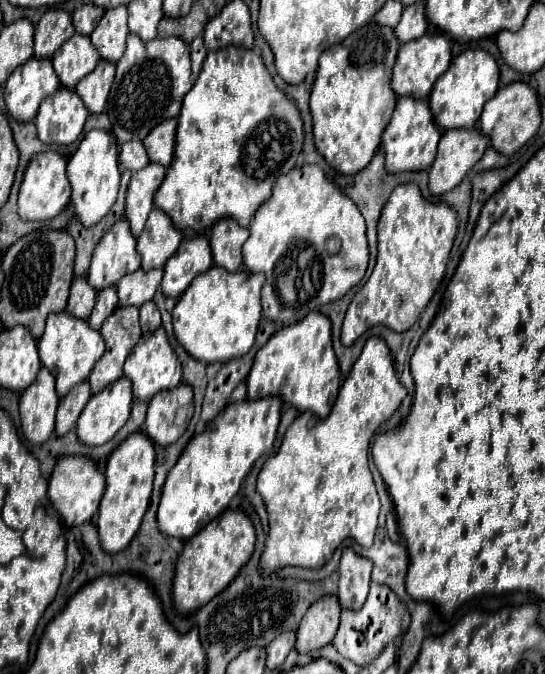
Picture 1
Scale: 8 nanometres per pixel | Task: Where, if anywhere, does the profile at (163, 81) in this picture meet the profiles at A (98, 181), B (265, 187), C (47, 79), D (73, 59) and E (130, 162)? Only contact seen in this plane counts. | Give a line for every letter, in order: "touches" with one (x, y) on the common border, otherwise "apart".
A: touches (115, 137)
B: touches (183, 99)
C: apart
D: apart
E: touches (131, 140)

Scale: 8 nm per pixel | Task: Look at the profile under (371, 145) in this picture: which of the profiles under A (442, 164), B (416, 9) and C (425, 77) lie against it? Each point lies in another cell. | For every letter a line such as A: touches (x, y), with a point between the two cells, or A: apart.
A: apart
B: touches (396, 36)
C: touches (392, 72)

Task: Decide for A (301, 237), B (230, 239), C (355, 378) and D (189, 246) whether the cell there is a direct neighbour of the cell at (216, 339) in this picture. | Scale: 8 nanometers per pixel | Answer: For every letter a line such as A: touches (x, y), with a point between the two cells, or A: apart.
A: touches (262, 286)
B: touches (227, 270)
C: apart
D: touches (194, 278)

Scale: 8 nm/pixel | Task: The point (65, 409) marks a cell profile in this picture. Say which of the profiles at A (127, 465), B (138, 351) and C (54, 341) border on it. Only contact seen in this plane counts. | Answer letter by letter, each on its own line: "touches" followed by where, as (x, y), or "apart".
A: apart
B: apart
C: touches (73, 387)

